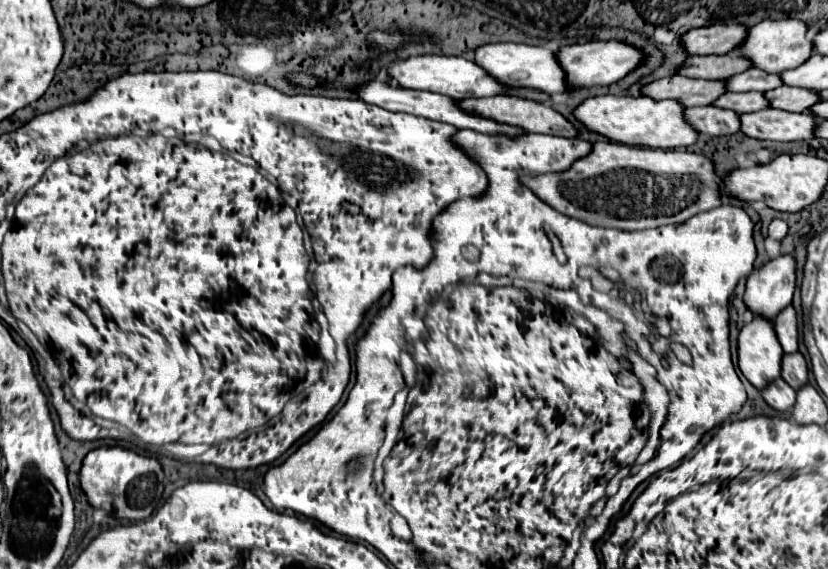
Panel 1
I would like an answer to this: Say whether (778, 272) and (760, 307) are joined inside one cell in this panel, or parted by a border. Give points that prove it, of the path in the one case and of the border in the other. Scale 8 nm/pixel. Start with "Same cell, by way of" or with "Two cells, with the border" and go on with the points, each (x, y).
Same cell, by way of (759, 306)

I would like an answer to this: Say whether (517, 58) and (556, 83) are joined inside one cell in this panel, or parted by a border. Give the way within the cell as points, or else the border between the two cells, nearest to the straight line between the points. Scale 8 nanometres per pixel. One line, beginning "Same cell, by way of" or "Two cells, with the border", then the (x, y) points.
Same cell, by way of (536, 72)

